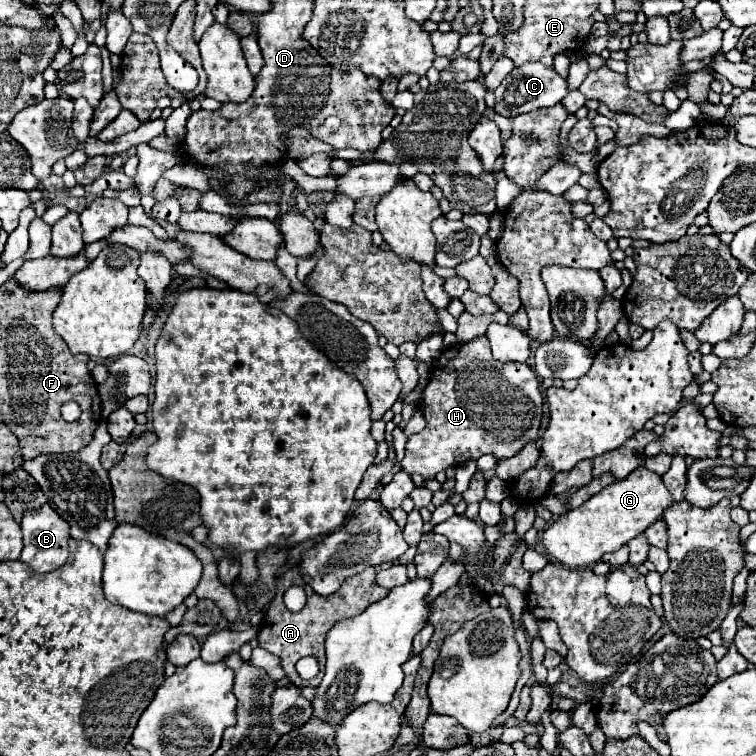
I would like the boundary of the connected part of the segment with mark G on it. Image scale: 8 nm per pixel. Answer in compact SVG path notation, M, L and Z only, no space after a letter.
M644 466L632 470L624 480L616 480L586 500L580 508L568 510L540 534L544 552L566 568L590 568L606 552L614 552L634 536L642 534L674 502L662 478Z

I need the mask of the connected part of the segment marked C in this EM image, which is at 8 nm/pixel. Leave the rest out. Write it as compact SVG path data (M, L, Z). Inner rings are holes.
M526 62L524 66L516 66L504 80L502 84L494 90L496 94L496 104L494 110L500 112L502 116L514 116L514 114L524 114L532 112L536 108L548 108L558 102L570 92L568 80L562 78L552 66L542 66L542 62Z

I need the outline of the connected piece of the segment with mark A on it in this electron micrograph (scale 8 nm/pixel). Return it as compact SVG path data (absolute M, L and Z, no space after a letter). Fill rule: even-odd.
M292 564L292 566L288 566L288 568L286 568L284 576L280 574L280 576L276 578L276 596L274 596L274 600L270 602L270 606L268 606L268 608L266 608L266 612L264 612L264 618L262 618L262 624L260 624L260 634L258 634L258 642L260 642L260 646L262 646L264 650L268 650L268 652L272 652L274 656L278 656L278 658L280 658L280 666L284 668L286 676L290 678L290 682L292 682L294 686L318 686L318 684L320 684L320 680L322 680L322 676L324 676L324 662L326 662L326 656L324 656L324 636L326 636L326 632L328 632L328 630L330 630L330 628L332 628L332 626L334 626L334 624L336 624L338 620L342 620L342 618L352 618L352 616L360 614L362 610L366 610L366 608L368 608L368 606L370 606L372 602L376 602L376 600L384 598L384 596L388 594L388 590L386 590L386 588L380 588L380 586L376 584L376 568L374 568L374 566L372 566L372 568L366 568L366 570L362 572L362 574L356 574L354 578L348 578L346 582L342 582L340 590L338 590L338 592L334 592L334 594L330 594L330 596L320 596L320 594L314 594L314 592L312 592L312 590L310 590L310 588L308 588L308 586L306 586L304 582L302 582L302 576L298 576L298 574L300 574L300 564ZM292 584L296 584L296 586L300 586L300 588L304 588L304 590L308 588L308 590L306 590L306 596L308 596L308 602L306 602L306 606L304 606L304 608L302 608L300 612L290 612L290 610L288 610L286 606L284 606L284 602L282 602L282 596L284 596L284 592L286 592L286 590L288 590L288 588L290 588ZM304 656L314 656L314 658L318 660L318 666L320 666L320 672L318 672L318 676L314 676L314 678L310 678L310 680L304 680L304 678L300 678L300 674L298 674L298 672L296 672L296 668L294 668L294 666L296 666L296 662L298 662L300 658L304 658Z

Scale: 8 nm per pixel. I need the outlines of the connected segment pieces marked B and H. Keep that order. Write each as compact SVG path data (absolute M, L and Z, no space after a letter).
M50 504L40 506L38 510L26 510L22 516L22 534L24 534L24 550L20 554L20 560L26 562L34 572L44 574L60 568L68 560L68 540L70 540L70 526L52 510Z
M478 336L464 346L454 346L444 352L444 358L436 360L432 366L432 378L422 392L418 410L426 418L422 432L412 434L406 442L406 454L402 458L402 470L408 474L420 474L424 478L434 478L440 470L458 466L466 460L480 458L482 454L494 454L500 458L514 456L524 444L538 438L538 428L542 420L542 394L536 372L528 364L520 362L496 362L492 358L488 338Z

